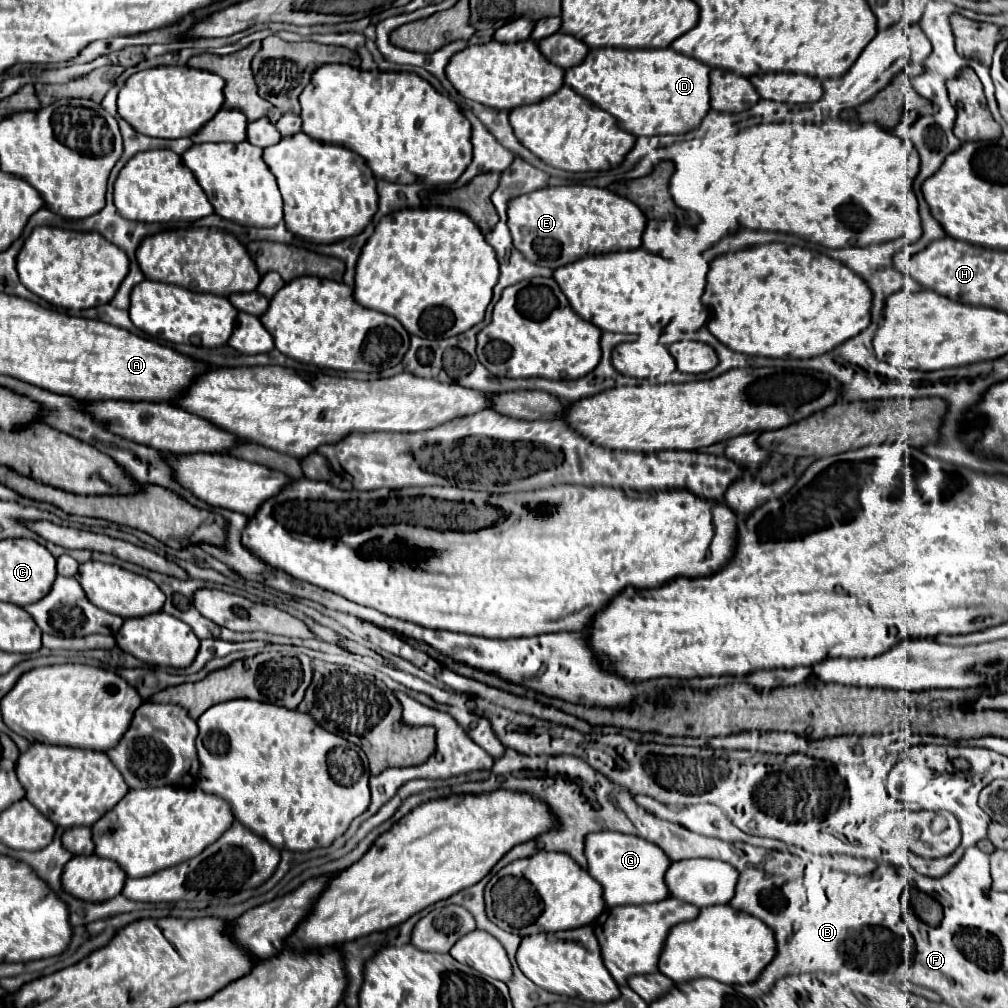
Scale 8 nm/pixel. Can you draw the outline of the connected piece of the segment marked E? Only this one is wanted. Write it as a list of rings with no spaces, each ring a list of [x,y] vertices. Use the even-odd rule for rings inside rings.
[[[567,185],[545,187],[509,201],[509,229],[513,245],[525,255],[525,259],[559,269],[585,255],[629,251],[641,247],[641,235],[647,219],[641,209],[625,197],[611,193],[609,189]]]

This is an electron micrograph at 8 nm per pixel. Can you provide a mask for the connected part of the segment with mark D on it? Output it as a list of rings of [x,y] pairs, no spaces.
[[[599,47],[599,49],[591,49],[585,57],[585,61],[581,65],[575,65],[573,69],[567,69],[565,71],[565,85],[569,85],[573,91],[577,91],[581,97],[589,99],[591,103],[595,103],[597,107],[601,107],[603,111],[611,113],[617,121],[619,121],[619,127],[625,129],[627,133],[635,135],[635,137],[641,137],[641,135],[679,135],[679,133],[687,133],[691,129],[697,129],[701,119],[705,117],[710,107],[710,94],[709,94],[709,67],[693,57],[687,57],[687,55],[681,55],[677,51],[673,51],[671,47],[667,49],[613,49],[613,47]]]

